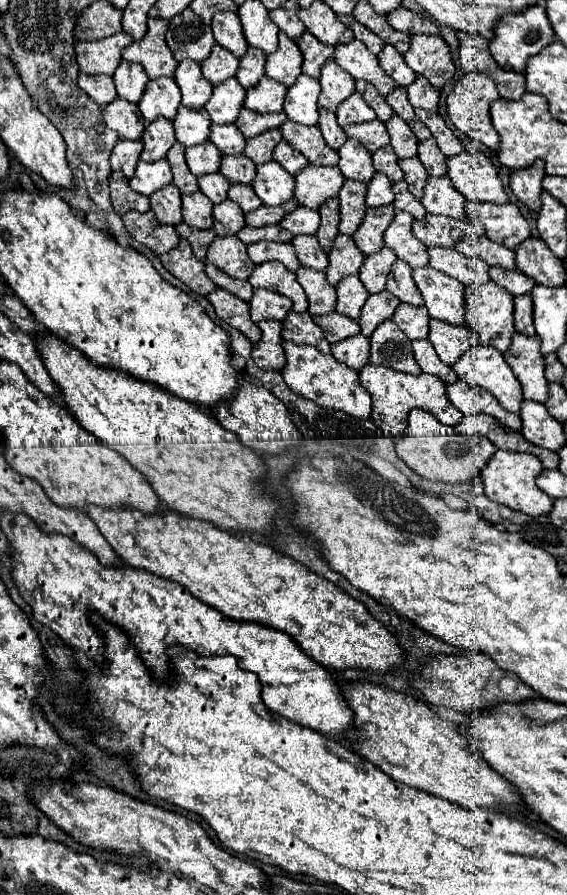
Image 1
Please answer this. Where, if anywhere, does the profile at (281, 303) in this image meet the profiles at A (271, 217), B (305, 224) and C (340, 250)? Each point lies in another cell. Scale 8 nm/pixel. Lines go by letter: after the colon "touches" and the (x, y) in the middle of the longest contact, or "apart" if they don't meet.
A: apart
B: apart
C: apart

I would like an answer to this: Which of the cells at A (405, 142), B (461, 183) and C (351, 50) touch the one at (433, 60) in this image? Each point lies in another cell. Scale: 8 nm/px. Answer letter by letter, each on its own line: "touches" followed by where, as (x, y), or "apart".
A: apart
B: apart
C: apart

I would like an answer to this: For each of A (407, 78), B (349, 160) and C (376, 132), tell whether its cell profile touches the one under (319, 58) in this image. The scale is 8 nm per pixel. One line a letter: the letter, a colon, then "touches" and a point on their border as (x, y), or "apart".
A: apart
B: apart
C: apart

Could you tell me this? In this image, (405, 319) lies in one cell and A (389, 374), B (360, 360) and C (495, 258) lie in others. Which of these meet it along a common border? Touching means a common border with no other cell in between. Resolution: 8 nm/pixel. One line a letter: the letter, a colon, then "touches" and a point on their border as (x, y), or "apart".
A: apart
B: apart
C: apart

